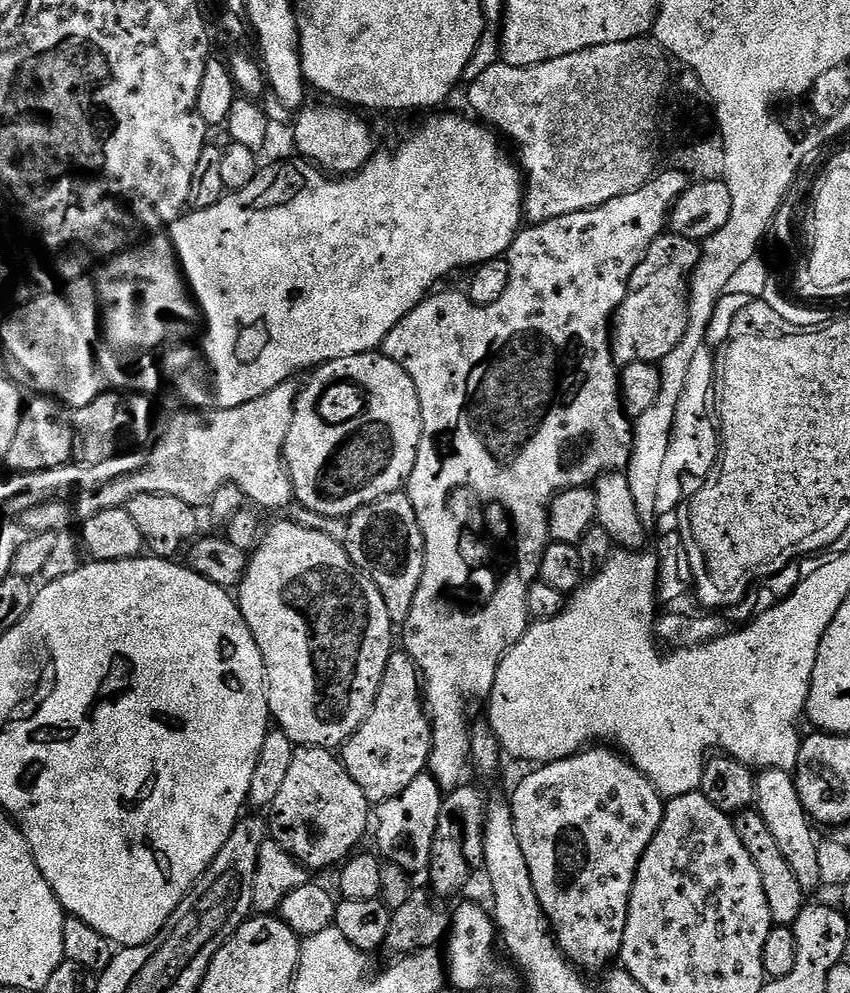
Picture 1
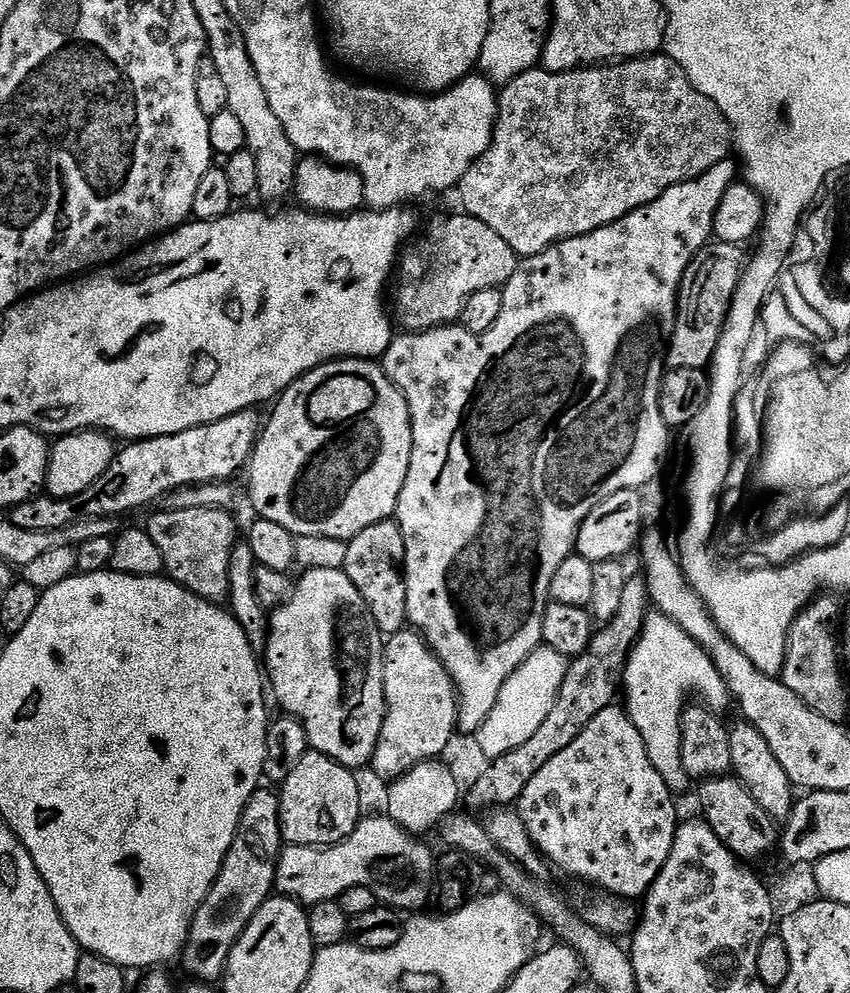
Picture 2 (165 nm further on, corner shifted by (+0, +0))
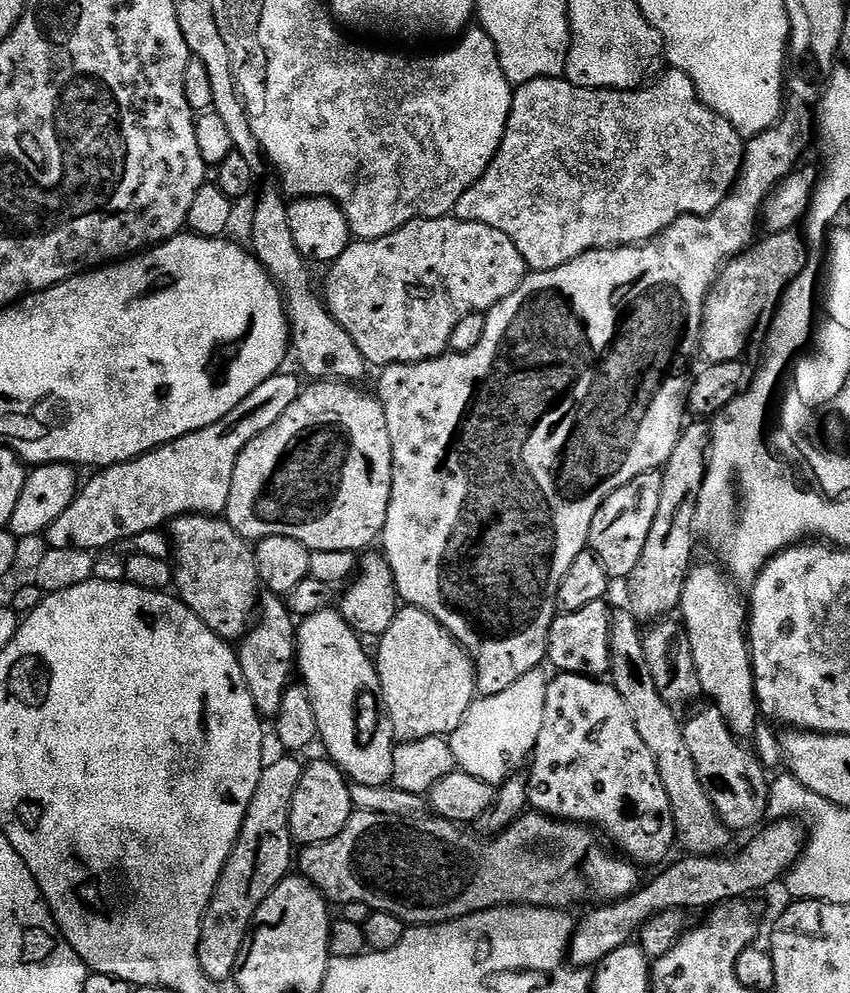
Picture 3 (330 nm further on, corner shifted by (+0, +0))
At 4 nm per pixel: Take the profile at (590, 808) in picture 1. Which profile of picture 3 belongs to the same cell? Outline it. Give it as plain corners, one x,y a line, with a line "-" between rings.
569,672
555,678
548,685
542,731
526,772
529,805
554,820
595,826
605,837
612,836
611,843
637,866
663,865
669,859
672,844
674,848
677,843
674,814
670,810
670,798
666,798
666,786
658,778
658,766
654,766
654,758
650,758
650,750
646,750
646,742
642,742
638,730
634,730
626,702
622,702
611,683

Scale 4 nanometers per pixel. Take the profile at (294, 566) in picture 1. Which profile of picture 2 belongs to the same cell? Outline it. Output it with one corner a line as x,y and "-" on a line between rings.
309,568
301,571
300,574
300,581
299,578
295,581
288,599
271,613
268,622
268,642
262,653
262,660
266,665
266,680
270,685
271,695
272,692
276,695
277,702
284,707
283,711
293,720
299,720
306,730
311,751
326,754
331,760
336,760
347,768
360,770
363,764
365,767
371,761
374,750
378,746
378,734
382,734
382,722
386,710
384,701
384,645
386,640
372,621
362,594
358,594
358,586
354,586
354,582
350,582
350,578
344,573
343,568

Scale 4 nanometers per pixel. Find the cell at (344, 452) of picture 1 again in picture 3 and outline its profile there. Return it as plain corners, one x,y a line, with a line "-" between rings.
312,382
309,385
309,388
307,385
301,391
300,396
290,406
290,410
286,410
286,414
282,414
282,418
278,418
278,422
274,422
274,426
270,426
270,430
258,434
258,438
254,438
254,442
250,442
250,446
246,446
246,450
242,450
242,454
234,466
234,478
230,482
226,519
230,526
234,526
236,533
249,542
259,542
266,538
281,536
282,538
294,538
294,542
302,542
302,546
306,546
311,553
346,551
360,554
372,546
367,546
367,544
372,544
375,540
377,543
381,539
386,522
386,510
390,506
392,447
390,446
390,430
386,430
386,414
375,395
367,396
366,393
356,389
359,387
353,386
351,383

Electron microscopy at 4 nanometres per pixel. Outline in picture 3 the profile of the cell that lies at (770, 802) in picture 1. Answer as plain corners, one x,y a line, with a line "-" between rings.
697,563
688,573
678,612
679,615
684,615
682,623
690,638
690,654
694,654
694,667
698,670
698,682
702,682
704,696
712,699
709,700
711,707
716,708
718,714
722,714
729,730
738,738
745,738
744,736
754,735
756,727
762,723
760,704
756,701
754,670
746,635
746,608
745,605
743,608
742,600
736,593
737,585
715,563
713,564

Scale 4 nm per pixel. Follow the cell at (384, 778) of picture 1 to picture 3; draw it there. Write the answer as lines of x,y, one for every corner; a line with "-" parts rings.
404,606
397,611
390,630
378,638
380,644
374,650
376,673
380,679
380,698
388,711
393,741
410,744
422,739
442,736
451,737
454,730
466,718
472,701
477,699
476,667
472,658
457,644
452,635
426,610

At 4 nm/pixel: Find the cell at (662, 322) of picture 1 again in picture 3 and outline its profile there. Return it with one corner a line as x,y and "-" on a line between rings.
791,230
769,235
747,252
729,260
720,271
715,288
704,301
704,326
700,331
698,352
701,357
704,355
705,365
740,360
768,307
779,306
784,291
804,268
804,244
798,233

